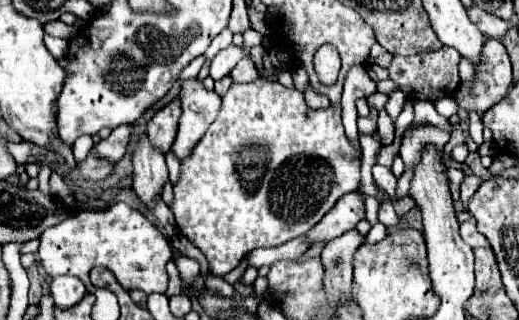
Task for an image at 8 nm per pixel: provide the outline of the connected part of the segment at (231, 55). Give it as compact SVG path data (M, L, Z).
M229 46L225 50L221 50L213 60L211 60L211 68L209 68L209 76L213 80L221 80L225 78L231 68L243 58L243 48L237 48L237 46Z

